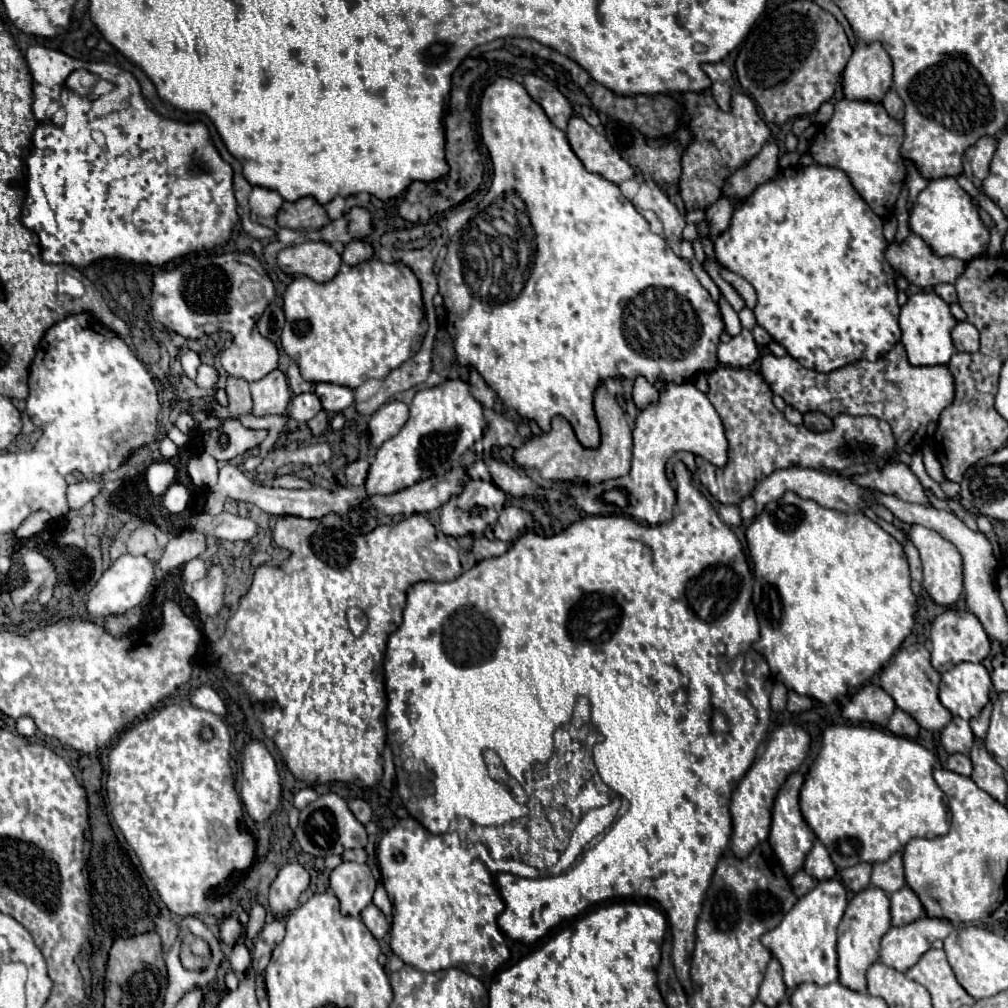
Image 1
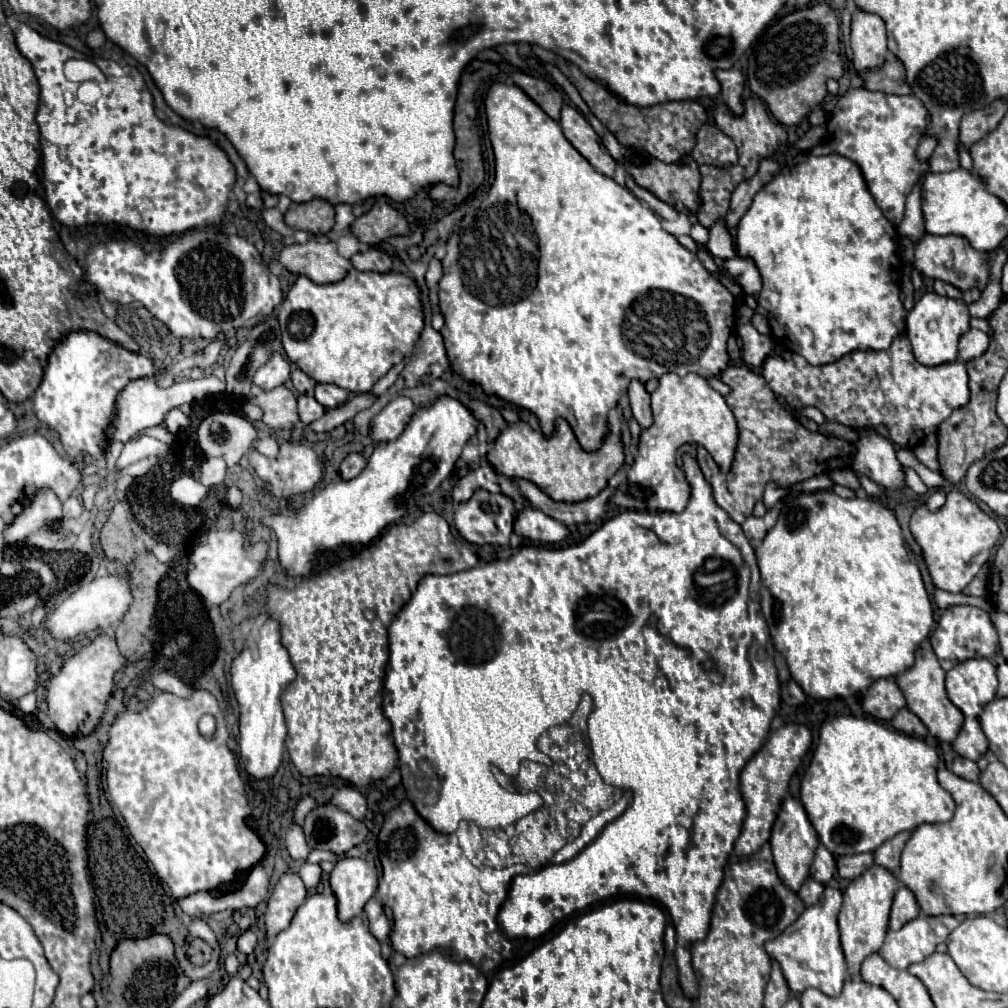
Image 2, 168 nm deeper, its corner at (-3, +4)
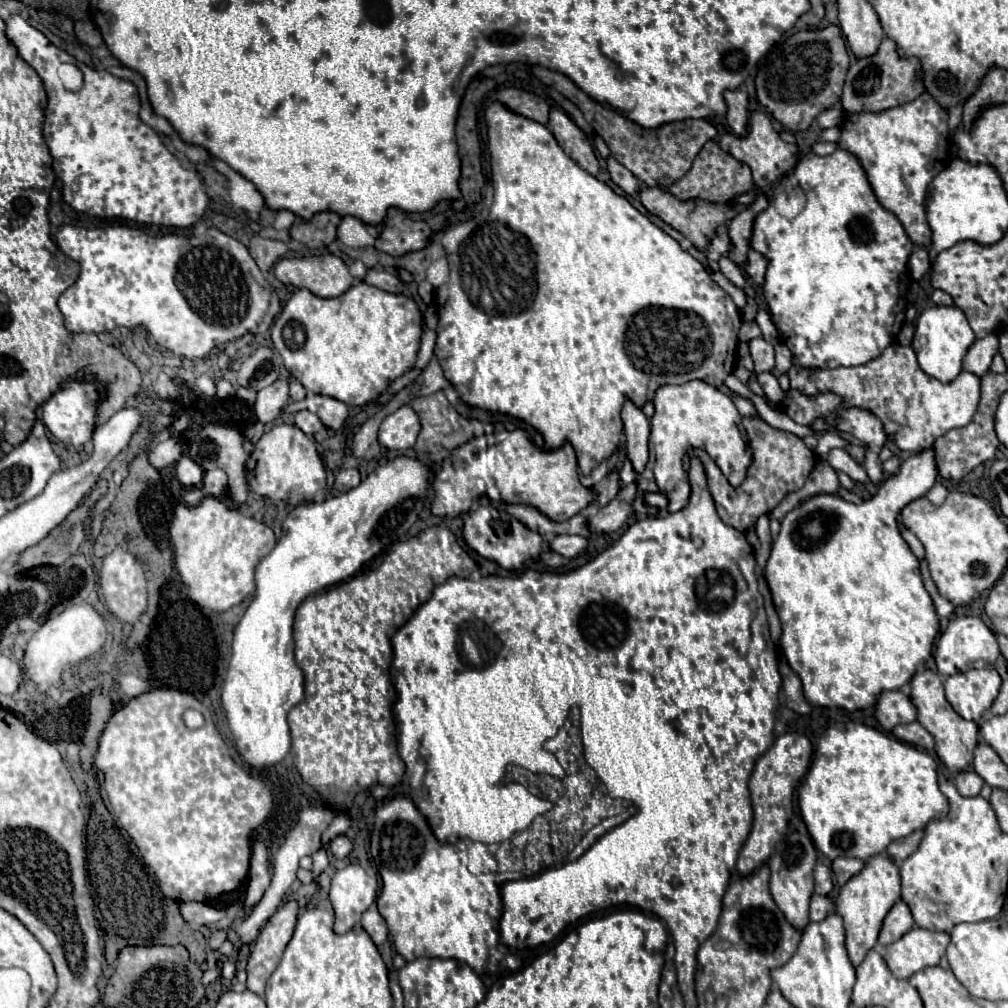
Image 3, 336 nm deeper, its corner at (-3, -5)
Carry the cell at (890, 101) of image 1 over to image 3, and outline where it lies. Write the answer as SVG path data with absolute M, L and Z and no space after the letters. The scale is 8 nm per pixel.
M888 36L882 38L878 52L866 58L858 58L844 82L844 94L842 94L842 106L848 114L860 114L860 112L884 112L894 106L902 106L906 102L912 102L924 92L922 84L922 62L914 56L900 56L896 50L896 42Z

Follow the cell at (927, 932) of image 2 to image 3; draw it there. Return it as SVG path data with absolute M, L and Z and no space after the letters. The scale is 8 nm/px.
M912 928L900 940L886 946L884 958L896 978L910 978L928 966L938 966L946 952L950 936L924 928Z

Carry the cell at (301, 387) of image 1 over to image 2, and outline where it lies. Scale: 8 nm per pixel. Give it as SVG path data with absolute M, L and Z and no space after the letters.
M296 367L296 369L292 369L290 379L292 379L294 389L296 389L300 395L310 395L310 393L314 391L314 387L316 387L316 381L314 381L314 379L310 379L310 377L308 377L304 371L300 371L298 367Z

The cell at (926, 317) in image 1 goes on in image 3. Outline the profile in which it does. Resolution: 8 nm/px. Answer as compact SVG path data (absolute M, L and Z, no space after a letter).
M932 306L932 308L926 308L918 316L912 348L918 356L920 368L928 376L932 376L940 382L952 382L962 372L962 358L966 356L966 352L974 340L976 340L974 332L968 326L968 320L960 308L956 308L956 306Z

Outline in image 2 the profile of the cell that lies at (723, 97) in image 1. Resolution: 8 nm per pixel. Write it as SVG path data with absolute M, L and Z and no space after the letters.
M716 69L716 79L722 85L722 99L732 109L734 115L740 115L742 109L742 91L744 91L744 75L738 69Z

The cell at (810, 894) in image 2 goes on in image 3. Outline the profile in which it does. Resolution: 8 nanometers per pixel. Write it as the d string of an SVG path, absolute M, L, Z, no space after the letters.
M818 894L812 896L812 902L810 902L810 920L812 922L824 920L832 910L834 910L834 904L832 904L830 898L818 896Z

